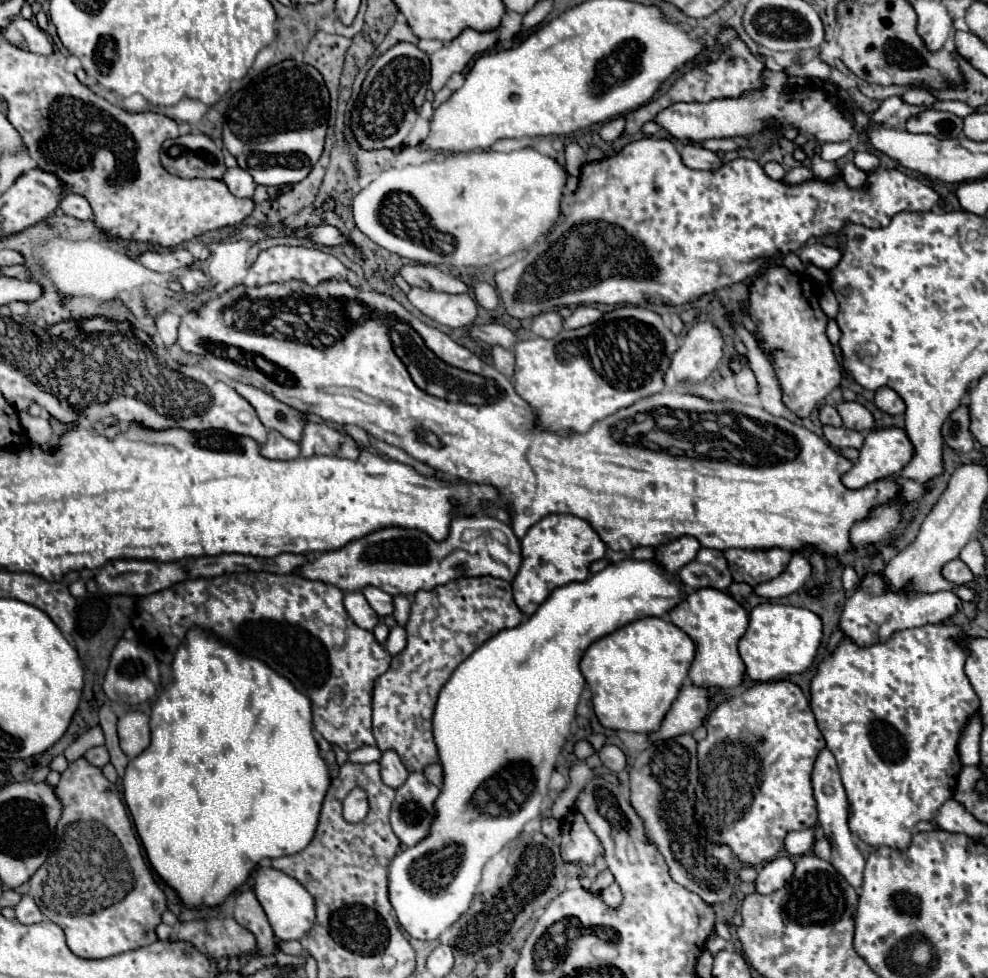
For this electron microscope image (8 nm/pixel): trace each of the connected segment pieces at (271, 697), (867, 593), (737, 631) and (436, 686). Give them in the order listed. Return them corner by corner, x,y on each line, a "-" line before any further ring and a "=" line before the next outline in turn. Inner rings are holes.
194,628
190,630
190,634
186,634
186,640
182,642
180,650
176,650
172,662
172,674
174,674
174,684
170,684
152,706
152,716
150,716
152,742
142,754
132,758
126,768
124,802
132,814
136,832
140,836
140,842
146,850
148,862
154,868
154,872
174,888
174,892
182,898
182,904
186,908
194,908
194,910
216,908
222,902
226,902
226,898
248,880
250,872
260,860
296,854
310,844
310,838
314,836
318,824
322,800
330,786
330,776
324,760
320,758
318,744
312,738
310,700
298,690
294,690
294,686
290,686
286,678
274,674
274,670
270,670
264,662
258,662
254,658
244,658
236,650
222,646
218,640
212,638
212,634
=
872,574
864,578
860,588
846,602
838,628
856,646
872,646
872,644
888,642
890,636
900,630
920,628
926,624
940,624
948,620
952,614
956,614
958,608
960,608
960,598
954,592
934,592
934,594
920,594
914,598
904,598
902,594
884,592
882,578
878,574
=
698,588
670,610
670,622
684,630
696,644
696,658
690,666
690,678
698,686
738,686
744,680
744,662
738,654
738,640
748,628
748,612
718,588
=
476,576
476,578
456,578
432,590
420,590
412,598
412,610
406,628
408,642
406,648
392,658
390,668
376,678
374,682
374,716
372,728
378,748
394,750
408,772
422,772
424,766
438,762
436,744
432,738
432,714
434,702
438,698
438,690
446,684
446,678
456,670
458,662
464,662
482,642
498,634
498,630
518,626
524,614
516,606
512,598
512,586
506,580
494,576

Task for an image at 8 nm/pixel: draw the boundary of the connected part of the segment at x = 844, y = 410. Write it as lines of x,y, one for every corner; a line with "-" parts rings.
840,402
840,404
836,404
836,410
840,412
844,426
850,430
868,432
874,426
872,414
858,402

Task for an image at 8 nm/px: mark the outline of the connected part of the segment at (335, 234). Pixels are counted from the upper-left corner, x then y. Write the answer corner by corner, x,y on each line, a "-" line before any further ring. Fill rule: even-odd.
316,226
316,228
302,228
298,232
288,232
288,236
312,236
312,242
320,246
340,246
340,244
350,244
334,226

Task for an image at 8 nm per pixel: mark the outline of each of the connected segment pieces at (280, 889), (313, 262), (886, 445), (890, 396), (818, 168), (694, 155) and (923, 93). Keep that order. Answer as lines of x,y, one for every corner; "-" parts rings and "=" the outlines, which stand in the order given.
258,868
256,878
254,878
254,892
270,920
274,934
280,940
300,940
304,934
310,932
314,924
314,900
310,898
308,890
298,880
274,868
=
272,246
272,248
260,252
256,262
248,270
244,284
246,286
260,286
266,282
284,282
290,278
310,282
312,286
316,286
318,282
322,282
326,278
342,278
342,280
352,282
354,286
360,286
358,276
354,272
350,272
338,258
334,258
332,254
322,252
318,248
306,248
306,246
=
902,428
872,430
866,434
866,442
860,448
860,458
854,462
852,470
848,470
842,476
842,482
848,488
862,488
862,486
866,486
878,478
884,478
888,474
898,474
912,460
912,456
914,456
914,446
=
878,388
874,394
874,404
886,414
904,414
904,400
892,388
=
816,150
814,158
812,158
812,168
814,168
814,176
816,176
818,180
828,180
828,178
832,176
832,174
838,174
840,170
836,168
836,164
834,164
834,162
824,162
824,160
820,160
818,152
820,152
820,150
=
686,144
680,150
680,156
688,168
696,168
696,170
716,170
718,166
722,166
722,160
700,144
=
912,88
912,90
908,90
904,96
902,96
902,100
904,102
908,102
908,104
914,104
914,106
932,106
932,104
936,104
938,102
938,98
934,96
934,94
930,94
928,90
918,90
918,88

